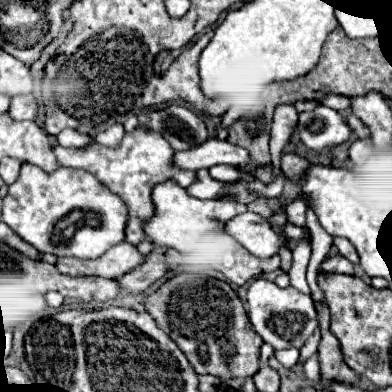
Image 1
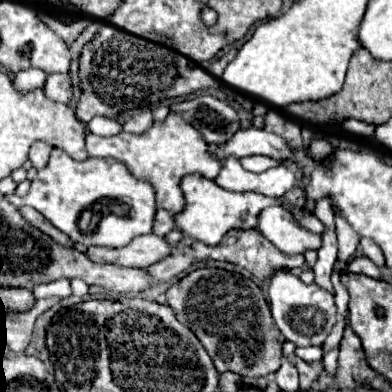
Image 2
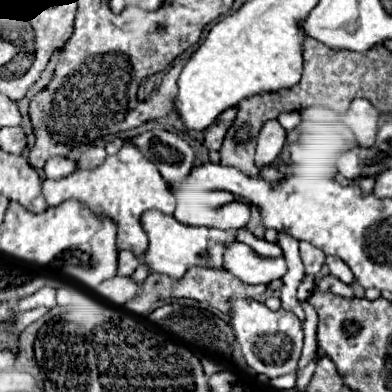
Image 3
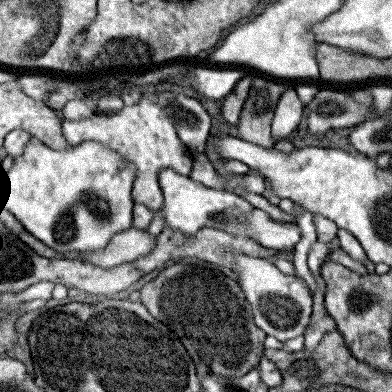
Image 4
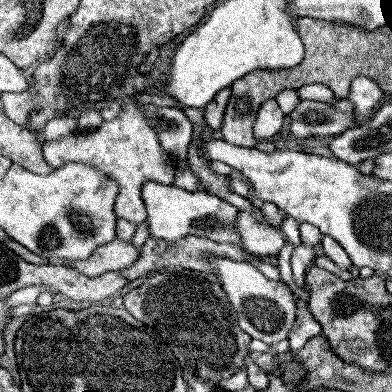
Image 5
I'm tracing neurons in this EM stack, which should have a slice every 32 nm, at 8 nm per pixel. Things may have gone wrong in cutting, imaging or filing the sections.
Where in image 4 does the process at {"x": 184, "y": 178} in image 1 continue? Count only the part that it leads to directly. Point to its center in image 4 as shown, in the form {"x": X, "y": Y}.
{"x": 143, "y": 135}

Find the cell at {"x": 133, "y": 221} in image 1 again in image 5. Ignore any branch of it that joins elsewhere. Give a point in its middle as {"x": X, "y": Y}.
{"x": 126, "y": 231}

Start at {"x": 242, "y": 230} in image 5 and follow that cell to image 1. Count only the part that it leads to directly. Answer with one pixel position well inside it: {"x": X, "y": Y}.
{"x": 255, "y": 234}

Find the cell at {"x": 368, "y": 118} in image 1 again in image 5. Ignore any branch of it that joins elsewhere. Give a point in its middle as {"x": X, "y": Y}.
{"x": 365, "y": 94}

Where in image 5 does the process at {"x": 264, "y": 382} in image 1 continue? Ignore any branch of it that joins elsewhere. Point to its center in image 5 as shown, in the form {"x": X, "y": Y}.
{"x": 258, "y": 379}

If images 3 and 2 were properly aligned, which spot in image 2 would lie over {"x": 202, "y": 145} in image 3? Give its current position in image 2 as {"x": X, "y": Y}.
{"x": 249, "y": 113}

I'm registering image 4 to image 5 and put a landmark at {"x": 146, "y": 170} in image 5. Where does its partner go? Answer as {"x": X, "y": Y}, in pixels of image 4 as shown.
{"x": 164, "y": 159}

